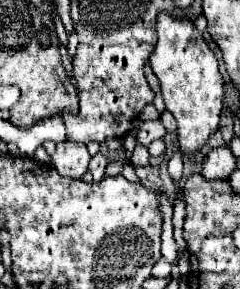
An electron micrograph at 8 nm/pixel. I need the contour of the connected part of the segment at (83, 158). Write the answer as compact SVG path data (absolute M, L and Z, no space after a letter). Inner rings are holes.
M61 141L51 157L51 165L59 171L59 175L81 179L89 167L89 151L87 145L75 141Z

